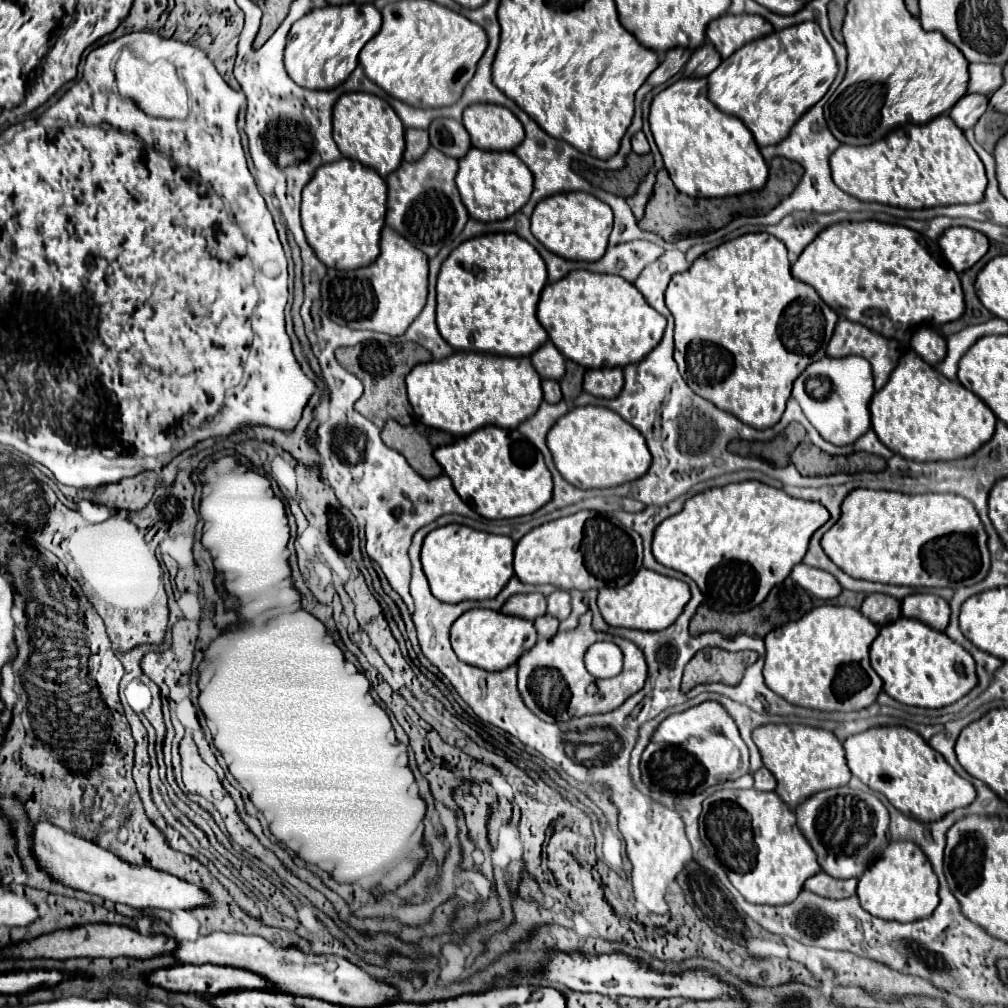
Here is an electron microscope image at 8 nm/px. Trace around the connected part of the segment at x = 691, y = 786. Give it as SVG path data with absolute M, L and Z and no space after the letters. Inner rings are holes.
M704 701L660 723L642 753L640 769L646 785L674 797L688 797L716 783L746 775L750 771L748 747L740 739L740 731L724 707L716 701Z

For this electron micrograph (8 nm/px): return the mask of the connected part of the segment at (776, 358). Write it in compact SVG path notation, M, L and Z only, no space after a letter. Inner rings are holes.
M746 233L746 235L738 237L738 239L726 241L720 247L710 249L704 255L700 255L690 265L688 271L682 271L680 275L674 275L670 279L670 283L668 283L668 289L666 289L666 305L668 305L668 309L670 309L670 313L674 315L674 321L676 321L676 329L674 329L674 345L676 345L674 361L678 363L678 369L680 369L682 379L700 397L712 401L718 409L732 413L742 423L746 423L746 425L750 425L754 429L768 429L768 427L772 427L774 423L780 421L780 417L784 413L784 405L786 405L786 401L790 398L794 379L814 359L820 359L820 357L826 355L826 345L828 345L828 341L832 337L832 331L834 331L834 325L838 321L836 311L832 307L828 307L810 285L806 285L806 283L802 283L802 281L798 281L798 279L792 277L792 273L790 273L790 261L788 261L788 255L786 253L788 251L786 251L784 243L780 243L780 239L772 239L772 235L768 235L768 233Z

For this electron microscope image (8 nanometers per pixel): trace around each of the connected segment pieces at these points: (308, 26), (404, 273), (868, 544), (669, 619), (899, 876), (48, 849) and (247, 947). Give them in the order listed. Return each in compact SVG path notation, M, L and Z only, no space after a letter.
M350 3L348 7L326 5L298 19L288 35L284 65L294 83L306 89L332 89L346 81L358 63L360 49L380 31L382 15L372 3Z
M390 227L382 229L380 255L368 267L354 271L328 269L320 283L322 311L338 325L402 335L426 305L428 257Z
M854 489L842 503L842 513L836 525L832 525L822 537L822 549L826 555L850 577L880 581L890 585L908 587L968 587L982 581L990 569L990 555L986 547L986 531L974 509L974 505L954 493L926 493L906 495L894 491Z
M644 567L636 573L632 583L624 587L598 589L598 609L608 625L640 629L640 631L660 631L670 627L682 613L688 599L690 599L690 589L684 581L654 573Z
M892 841L882 853L882 861L868 867L858 881L858 899L862 907L880 919L918 921L932 915L938 907L938 877L926 855L910 841Z
M36 823L34 827L34 855L48 875L60 883L100 895L114 903L124 903L132 907L154 907L154 909L210 909L216 905L212 895L202 887L178 879L166 871L154 867L140 867L120 859L110 849L100 849L96 843L86 841L74 833L68 833L50 823Z
M212 933L208 937L200 937L198 941L180 941L174 957L180 963L194 963L194 965L212 963L212 965L250 969L250 971L256 971L258 975L264 975L268 981L274 983L274 987L280 987L280 991L284 993L314 997L314 999L348 1005L348 1007L358 1007L366 1001L374 1001L376 1005L386 1005L386 1001L392 1001L392 1003L398 1001L398 993L394 991L396 987L368 975L362 967L350 963L344 957L304 953L296 945L276 947L274 943L268 943L264 937L254 937L254 935Z

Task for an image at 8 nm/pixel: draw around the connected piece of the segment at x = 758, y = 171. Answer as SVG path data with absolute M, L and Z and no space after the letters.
M678 79L650 105L650 129L674 185L690 197L726 197L758 191L768 179L768 165L744 123L720 111L708 99L706 79Z

